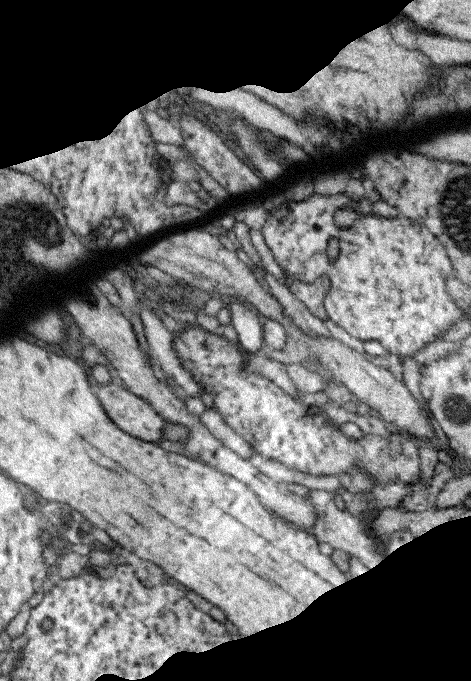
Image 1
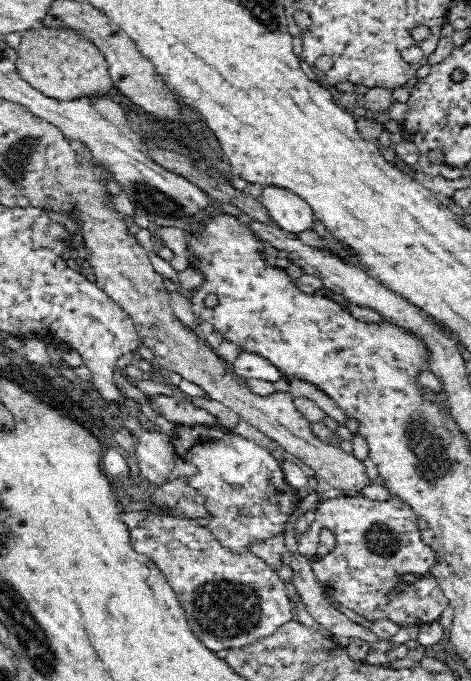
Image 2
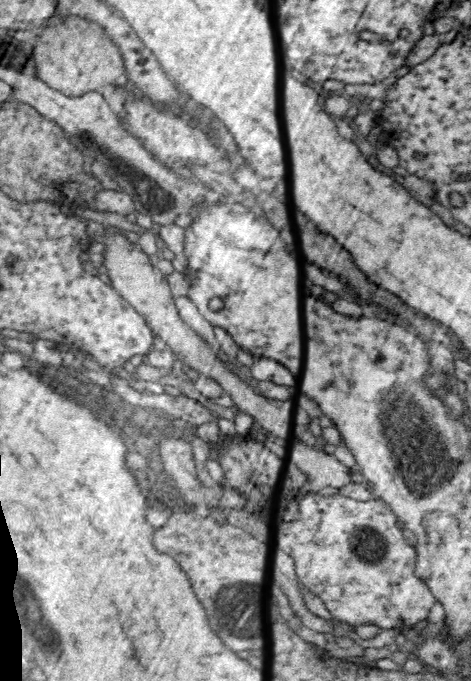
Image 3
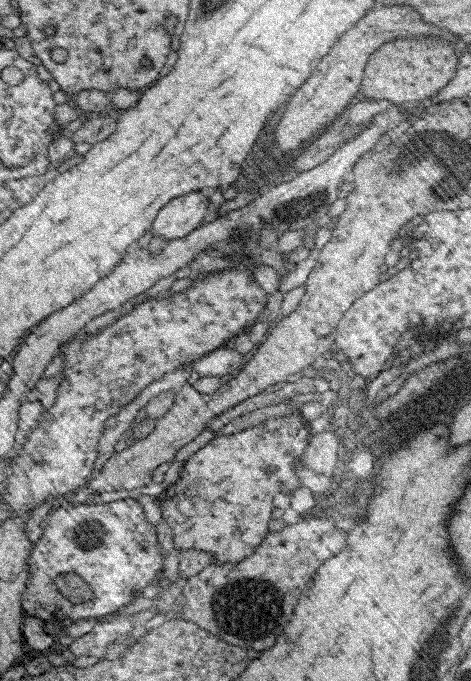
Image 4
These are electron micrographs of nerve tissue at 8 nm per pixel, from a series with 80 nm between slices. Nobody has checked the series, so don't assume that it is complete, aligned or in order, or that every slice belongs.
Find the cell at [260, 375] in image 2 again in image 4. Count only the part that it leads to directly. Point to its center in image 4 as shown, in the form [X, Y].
[222, 361]

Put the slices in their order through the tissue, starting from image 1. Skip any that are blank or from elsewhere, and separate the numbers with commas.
1, 4, 2, 3

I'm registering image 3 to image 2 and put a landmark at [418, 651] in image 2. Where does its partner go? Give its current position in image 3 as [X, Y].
[403, 651]

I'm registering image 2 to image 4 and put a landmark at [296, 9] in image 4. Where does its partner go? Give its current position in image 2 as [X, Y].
[174, 9]

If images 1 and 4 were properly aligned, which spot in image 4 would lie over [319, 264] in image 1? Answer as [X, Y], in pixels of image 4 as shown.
[251, 448]

